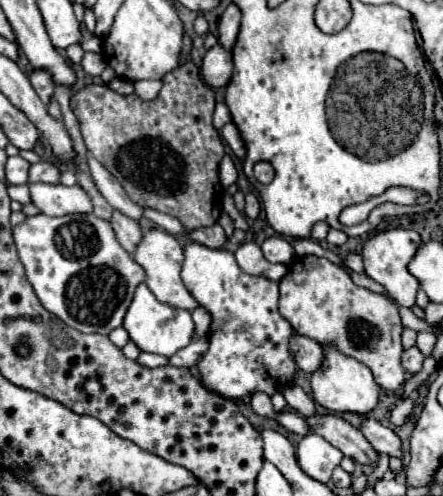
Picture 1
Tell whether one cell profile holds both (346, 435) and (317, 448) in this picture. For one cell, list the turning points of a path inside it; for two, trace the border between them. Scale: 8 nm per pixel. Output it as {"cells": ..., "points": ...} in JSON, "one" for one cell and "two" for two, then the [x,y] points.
{"cells":"two","points":[[312,430],[338,448],[345,457]]}

